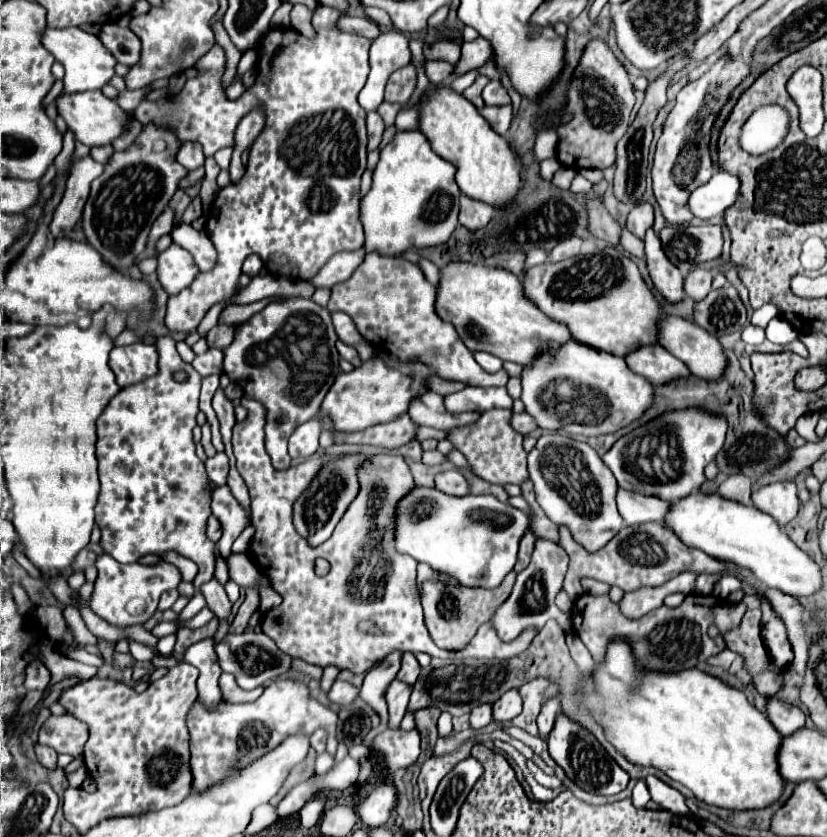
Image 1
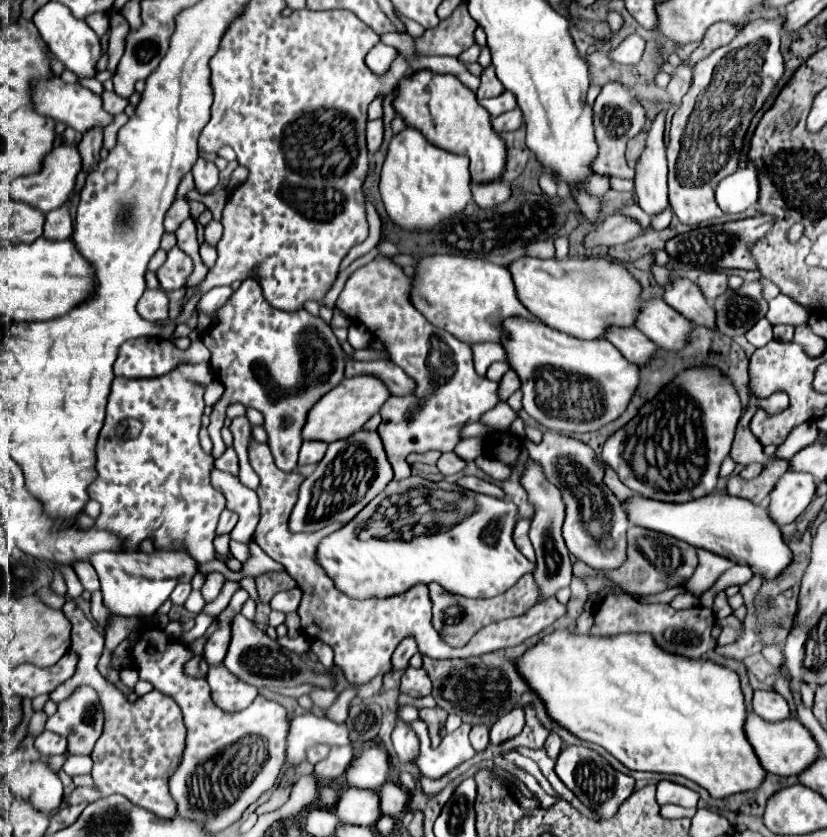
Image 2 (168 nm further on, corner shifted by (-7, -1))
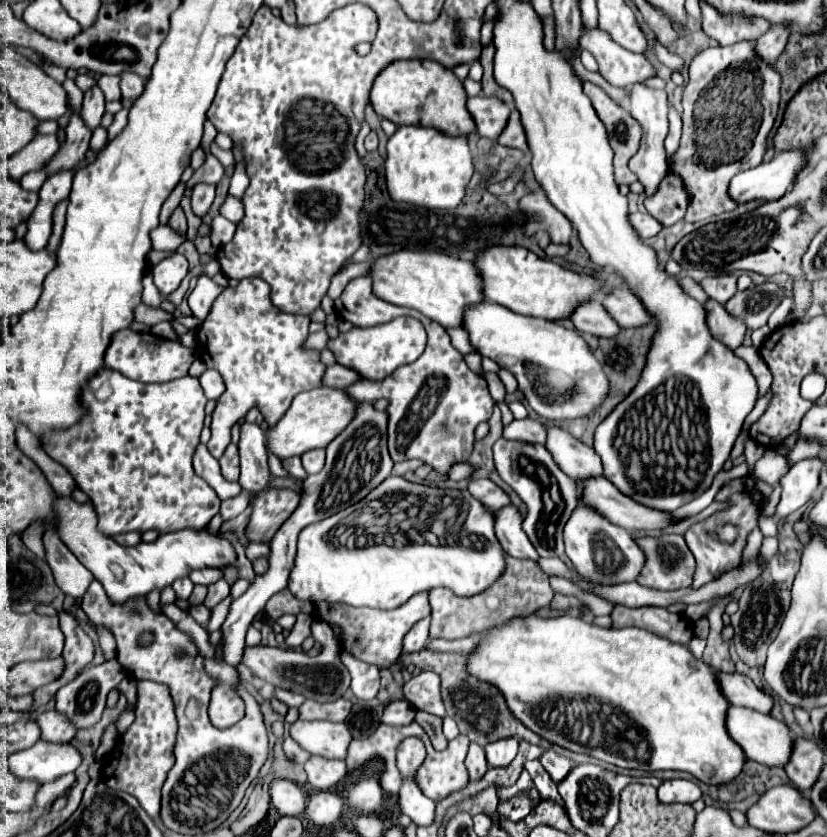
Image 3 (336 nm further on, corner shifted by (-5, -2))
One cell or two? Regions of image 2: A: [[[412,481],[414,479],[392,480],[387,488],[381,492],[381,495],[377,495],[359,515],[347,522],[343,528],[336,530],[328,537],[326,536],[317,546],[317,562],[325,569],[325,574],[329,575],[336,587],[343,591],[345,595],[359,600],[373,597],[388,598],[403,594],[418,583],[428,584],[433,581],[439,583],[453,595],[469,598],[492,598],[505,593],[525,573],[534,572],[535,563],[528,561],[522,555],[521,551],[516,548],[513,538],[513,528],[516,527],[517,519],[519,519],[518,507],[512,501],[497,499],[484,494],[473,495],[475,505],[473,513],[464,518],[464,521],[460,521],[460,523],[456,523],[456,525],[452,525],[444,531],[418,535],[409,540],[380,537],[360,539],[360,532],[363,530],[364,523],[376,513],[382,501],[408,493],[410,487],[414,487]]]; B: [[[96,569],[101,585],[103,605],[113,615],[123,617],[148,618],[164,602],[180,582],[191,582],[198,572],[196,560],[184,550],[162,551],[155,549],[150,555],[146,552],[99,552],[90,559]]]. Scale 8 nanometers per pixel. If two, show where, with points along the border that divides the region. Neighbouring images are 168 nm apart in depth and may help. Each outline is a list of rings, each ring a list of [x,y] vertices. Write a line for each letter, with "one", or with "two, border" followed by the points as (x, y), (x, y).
A: one
B: one

